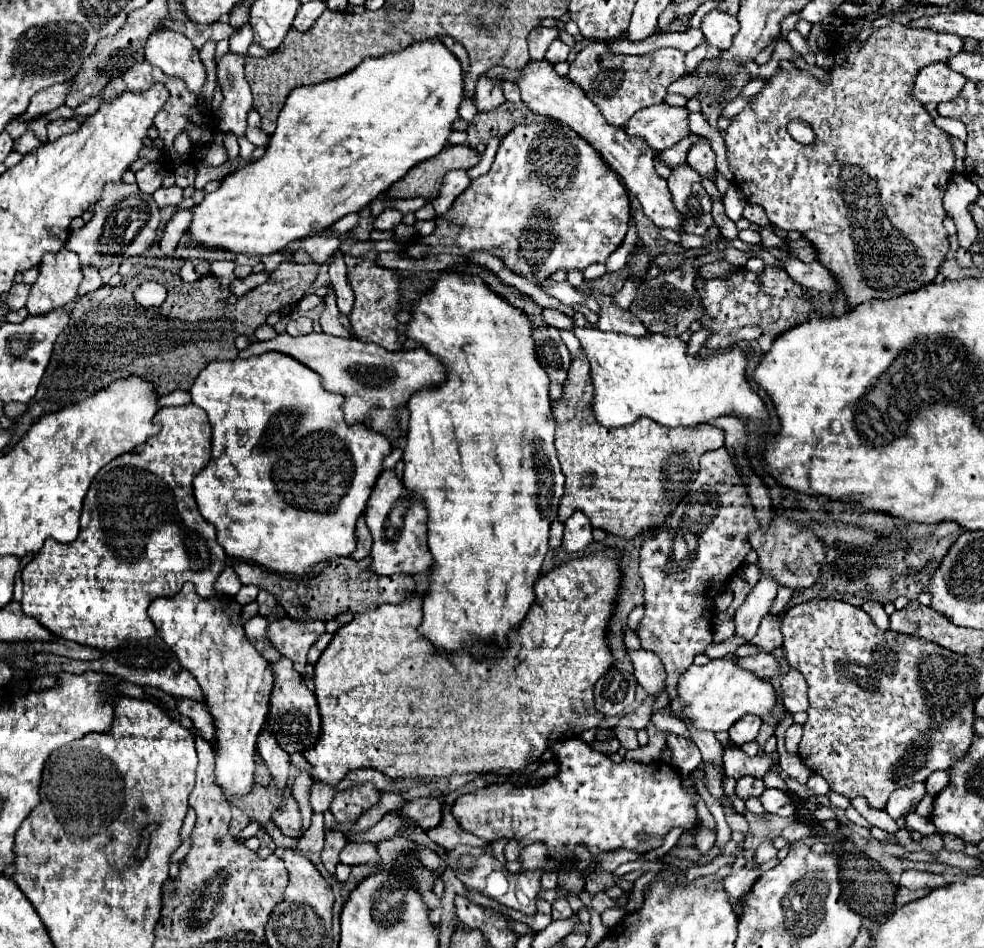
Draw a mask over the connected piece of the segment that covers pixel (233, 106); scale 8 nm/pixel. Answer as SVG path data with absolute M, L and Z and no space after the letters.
M227 52L217 62L217 78L223 90L223 104L219 108L217 128L225 134L235 134L237 138L245 136L247 114L253 108L251 88L243 74L245 58Z

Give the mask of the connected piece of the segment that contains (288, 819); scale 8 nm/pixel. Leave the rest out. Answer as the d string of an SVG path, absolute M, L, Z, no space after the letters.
M287 790L283 794L283 806L279 806L273 812L273 822L281 828L281 832L285 836L291 838L299 838L301 836L301 818L299 818L299 806L295 802L295 798L291 796L291 792Z

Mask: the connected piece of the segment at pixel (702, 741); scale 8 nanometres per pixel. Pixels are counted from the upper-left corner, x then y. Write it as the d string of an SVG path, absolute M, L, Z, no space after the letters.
M687 726L687 730L689 730L689 734L691 734L691 740L699 746L699 750L701 750L701 754L703 754L703 760L711 760L711 762L721 764L723 746L717 742L715 734L705 732L705 730L691 730L691 726Z

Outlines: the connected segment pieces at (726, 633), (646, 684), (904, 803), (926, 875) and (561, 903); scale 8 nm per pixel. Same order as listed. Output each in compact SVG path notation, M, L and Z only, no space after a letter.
M727 618L727 620L723 620L723 626L719 630L715 630L715 636L713 638L715 638L715 642L725 642L733 634L735 634L735 620L733 618Z
M629 650L635 666L637 682L647 690L649 696L657 698L665 690L665 670L659 658L647 650Z
M915 782L911 786L903 786L899 790L895 790L889 796L889 802L885 806L885 812L891 818L899 818L899 816L907 816L909 812L915 812L915 806L919 804L919 800L925 796L925 784L923 782Z
M905 870L901 874L901 884L909 890L919 890L919 888L939 888L945 884L945 878L941 874L933 872L923 872L923 870Z
M561 896L561 898L557 898L557 900L553 902L553 912L551 912L553 920L563 920L563 918L569 918L571 914L573 914L573 910L569 908L565 896Z

